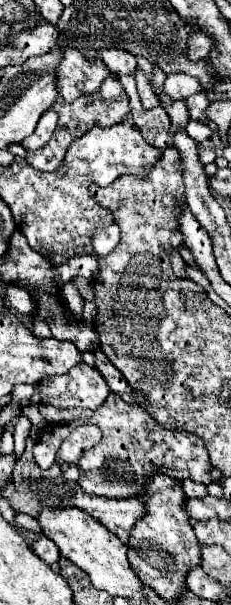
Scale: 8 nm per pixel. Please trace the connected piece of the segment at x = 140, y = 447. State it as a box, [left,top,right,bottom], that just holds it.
[60,393,210,498]

